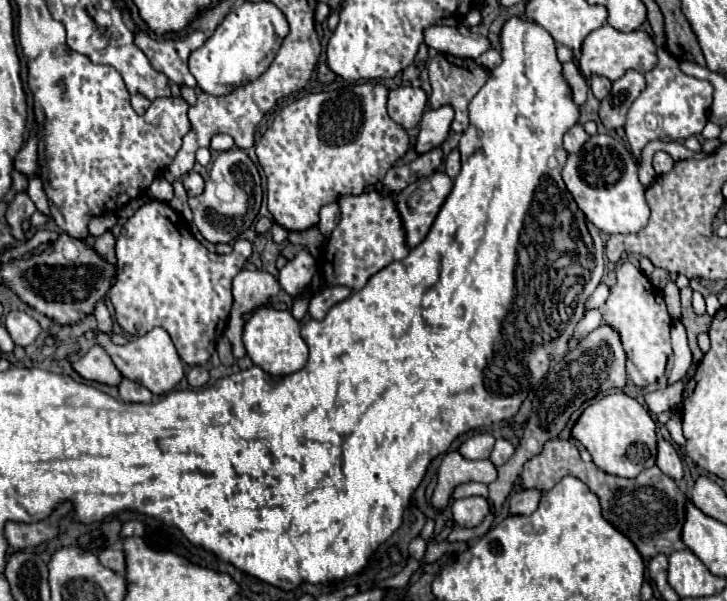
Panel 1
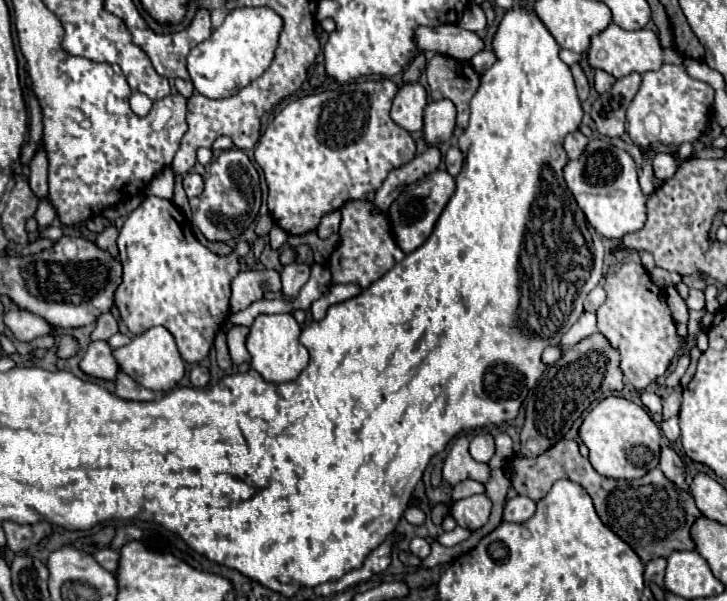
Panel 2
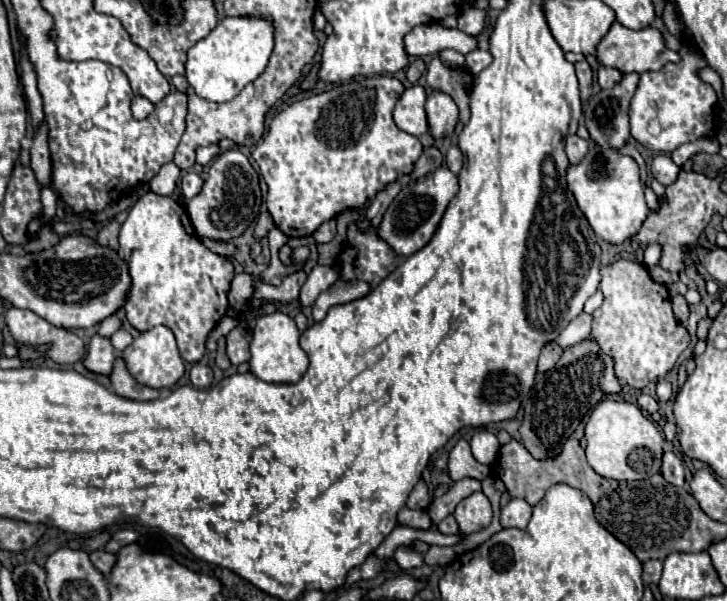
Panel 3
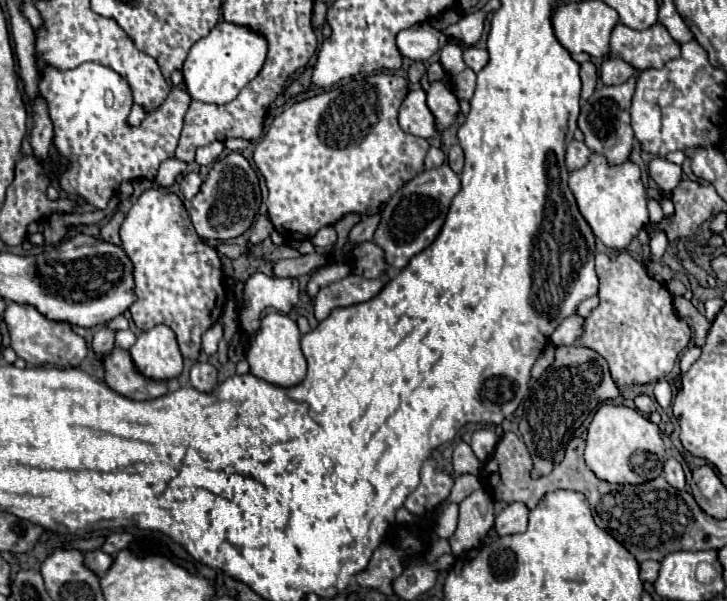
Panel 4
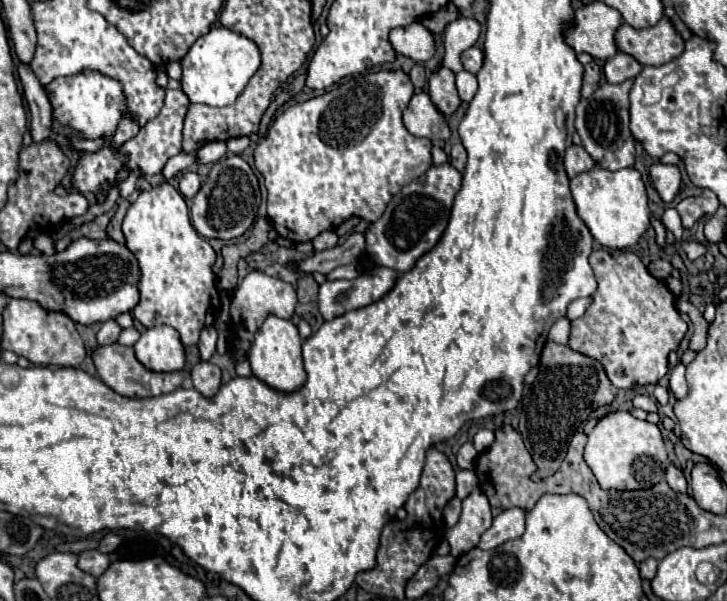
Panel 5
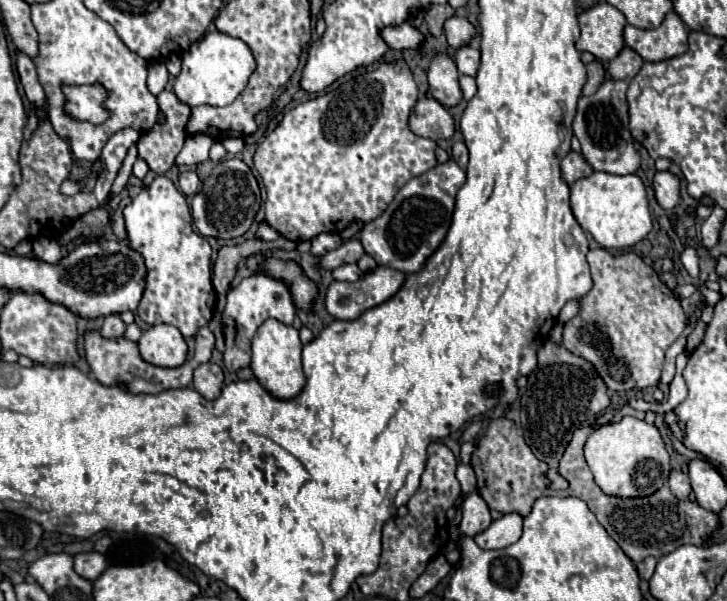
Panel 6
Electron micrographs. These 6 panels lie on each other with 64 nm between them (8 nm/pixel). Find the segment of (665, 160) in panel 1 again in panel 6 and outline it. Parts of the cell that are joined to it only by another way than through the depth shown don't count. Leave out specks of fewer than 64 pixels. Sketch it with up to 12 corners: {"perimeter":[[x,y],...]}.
{"perimeter":[[656,172],[654,196],[664,210],[680,198],[672,172]]}

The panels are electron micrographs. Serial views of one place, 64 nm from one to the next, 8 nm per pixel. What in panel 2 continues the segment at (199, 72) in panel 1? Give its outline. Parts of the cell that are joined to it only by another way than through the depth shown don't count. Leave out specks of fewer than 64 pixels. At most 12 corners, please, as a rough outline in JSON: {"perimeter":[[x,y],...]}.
{"perimeter":[[232,10],[188,54],[196,92],[220,100],[262,76],[282,20]]}

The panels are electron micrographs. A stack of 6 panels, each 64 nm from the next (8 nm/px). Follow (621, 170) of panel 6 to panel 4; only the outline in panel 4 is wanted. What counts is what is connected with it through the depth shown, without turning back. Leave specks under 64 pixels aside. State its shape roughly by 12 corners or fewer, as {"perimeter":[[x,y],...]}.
{"perimeter":[[636,78],[602,86],[580,106],[578,128],[608,166],[624,164],[634,134]]}

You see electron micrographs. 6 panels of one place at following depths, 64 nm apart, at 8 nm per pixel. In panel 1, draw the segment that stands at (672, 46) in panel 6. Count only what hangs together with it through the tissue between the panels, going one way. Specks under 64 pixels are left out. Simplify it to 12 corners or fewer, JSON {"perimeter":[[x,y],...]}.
{"perimeter":[[610,24],[588,34],[580,72],[618,80],[656,68],[656,44],[644,30]]}

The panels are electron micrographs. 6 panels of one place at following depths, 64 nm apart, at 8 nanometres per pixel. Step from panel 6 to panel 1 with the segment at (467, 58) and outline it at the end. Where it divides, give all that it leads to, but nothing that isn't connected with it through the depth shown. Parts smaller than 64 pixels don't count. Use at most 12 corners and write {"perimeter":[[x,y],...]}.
{"perimeter":[[486,50],[476,64],[492,70],[500,64],[498,50]]}

